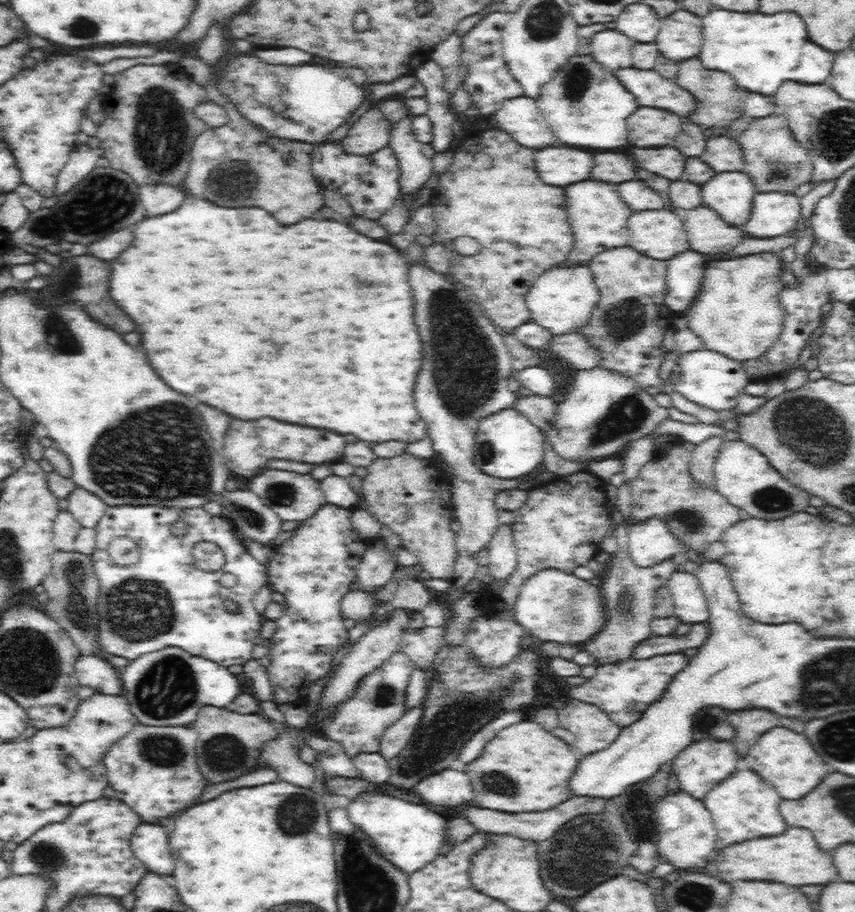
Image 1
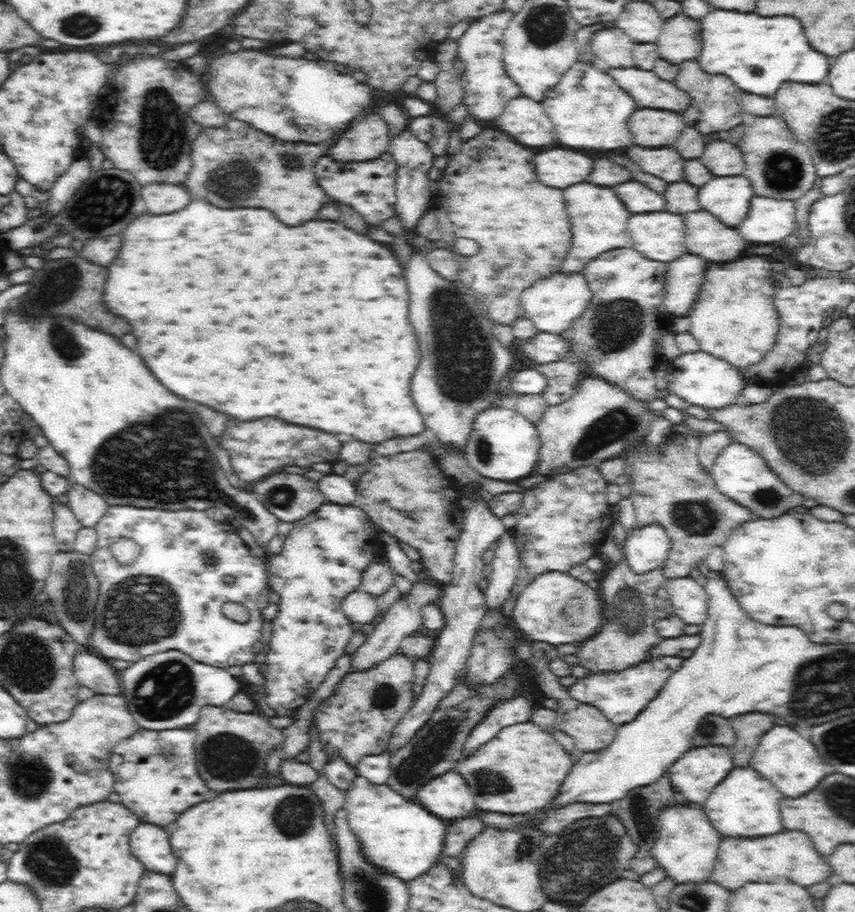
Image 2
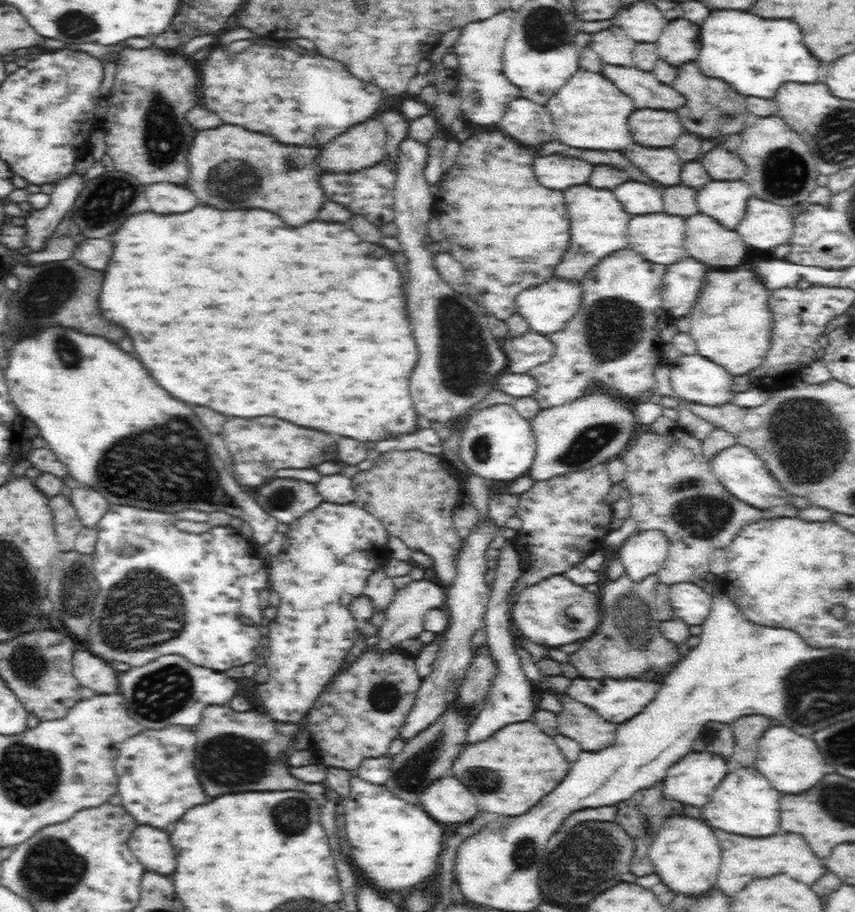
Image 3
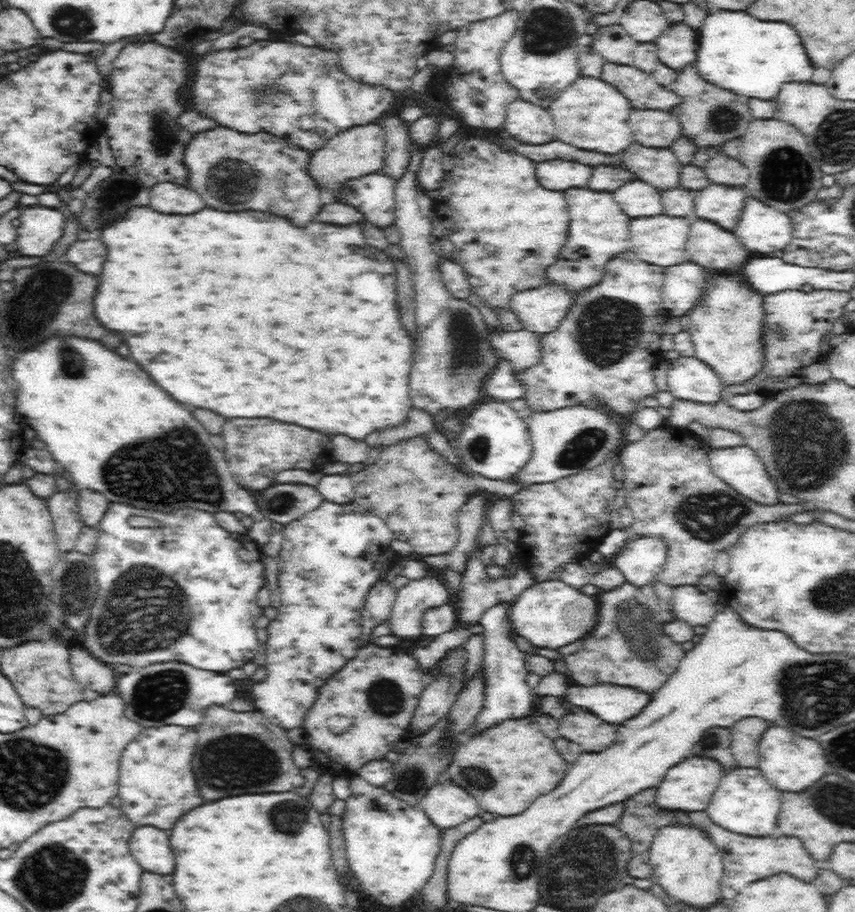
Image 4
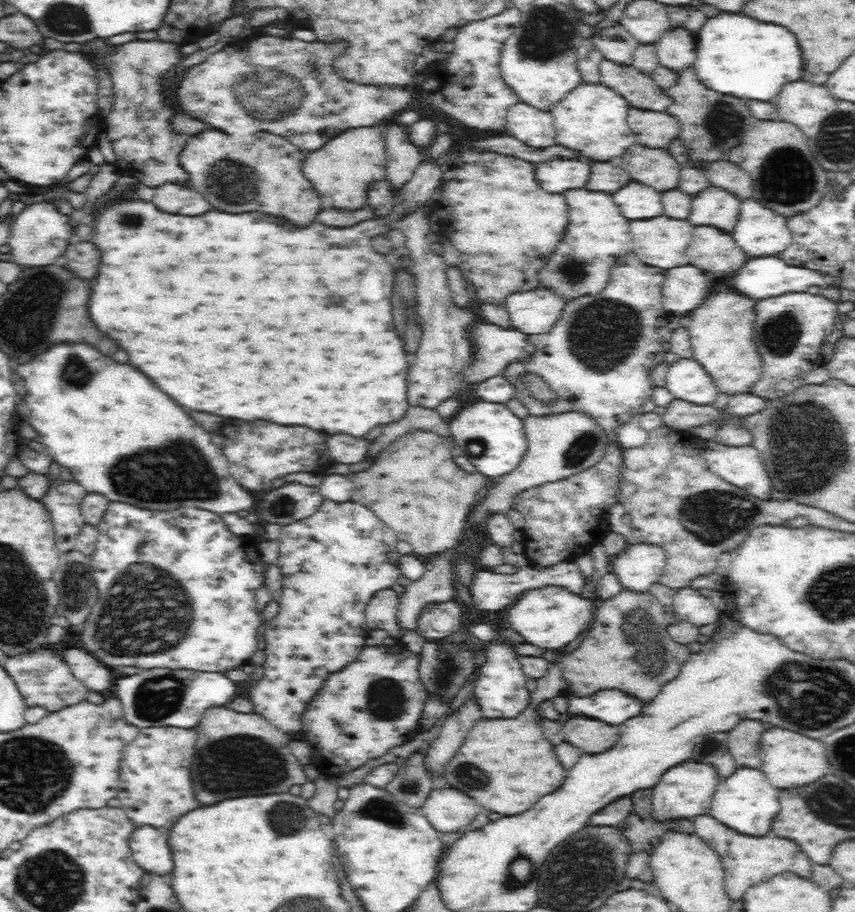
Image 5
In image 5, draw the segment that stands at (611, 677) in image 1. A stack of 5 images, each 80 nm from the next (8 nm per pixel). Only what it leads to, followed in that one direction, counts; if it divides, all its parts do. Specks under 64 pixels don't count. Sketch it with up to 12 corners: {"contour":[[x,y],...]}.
{"contour":[[620,691],[569,698],[570,718],[624,724],[640,714]]}

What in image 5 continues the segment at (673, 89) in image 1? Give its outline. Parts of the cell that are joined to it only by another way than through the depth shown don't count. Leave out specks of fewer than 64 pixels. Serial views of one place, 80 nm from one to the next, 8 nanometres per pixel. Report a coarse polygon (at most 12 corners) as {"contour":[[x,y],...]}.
{"contour":[[604,59],[600,84],[634,108],[664,112],[672,100],[650,76]]}

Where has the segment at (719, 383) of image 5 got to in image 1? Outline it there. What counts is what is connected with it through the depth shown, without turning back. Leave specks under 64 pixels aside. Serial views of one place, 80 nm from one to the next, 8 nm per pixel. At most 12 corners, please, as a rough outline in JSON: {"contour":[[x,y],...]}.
{"contour":[[774,253],[706,262],[684,312],[702,348],[740,364],[784,322]]}

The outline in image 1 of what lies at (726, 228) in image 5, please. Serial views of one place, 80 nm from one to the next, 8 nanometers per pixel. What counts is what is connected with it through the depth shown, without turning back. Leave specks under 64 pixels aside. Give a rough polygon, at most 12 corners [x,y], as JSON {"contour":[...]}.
{"contour":[[743,171],[715,174],[701,203],[726,224],[751,216],[757,194]]}

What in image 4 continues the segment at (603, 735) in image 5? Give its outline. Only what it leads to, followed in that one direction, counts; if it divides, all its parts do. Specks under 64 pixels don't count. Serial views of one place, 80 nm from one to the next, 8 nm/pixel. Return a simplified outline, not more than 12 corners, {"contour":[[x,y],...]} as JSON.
{"contour":[[566,705],[560,738],[597,753],[617,741],[617,725]]}

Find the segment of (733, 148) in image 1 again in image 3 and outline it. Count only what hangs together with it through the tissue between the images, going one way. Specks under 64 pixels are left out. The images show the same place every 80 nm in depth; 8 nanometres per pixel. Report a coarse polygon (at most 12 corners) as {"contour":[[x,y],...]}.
{"contour":[[721,145],[700,163],[713,181],[743,181],[742,159]]}

